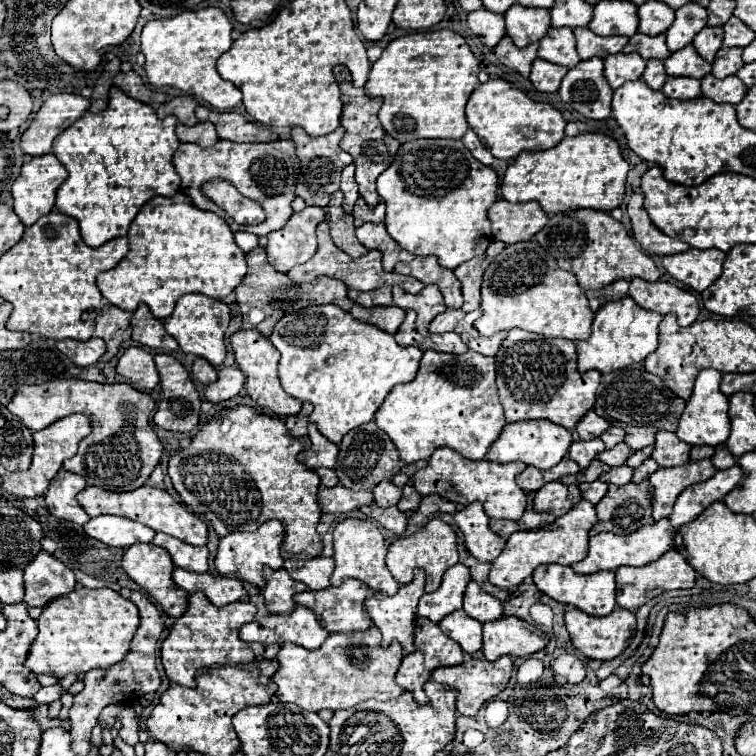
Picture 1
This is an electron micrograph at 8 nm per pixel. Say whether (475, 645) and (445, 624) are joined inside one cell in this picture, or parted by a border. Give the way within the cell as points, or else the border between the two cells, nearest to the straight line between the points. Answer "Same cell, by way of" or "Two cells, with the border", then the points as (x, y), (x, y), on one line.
Same cell, by way of (470, 643), (458, 629)

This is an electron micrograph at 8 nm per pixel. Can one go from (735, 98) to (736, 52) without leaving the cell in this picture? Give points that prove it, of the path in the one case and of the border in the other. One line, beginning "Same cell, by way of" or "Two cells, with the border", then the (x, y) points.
Two cells, with the border (711, 74), (714, 75), (714, 77), (719, 77), (720, 79), (725, 79), (726, 77), (737, 75)

